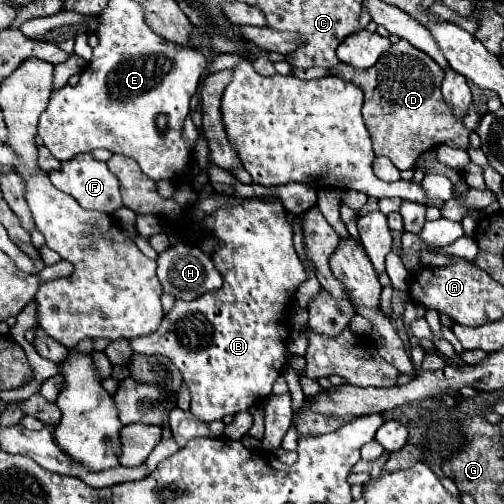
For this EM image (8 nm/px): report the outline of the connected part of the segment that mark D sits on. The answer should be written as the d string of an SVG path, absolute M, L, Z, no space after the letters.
M400 39L394 43L374 67L360 71L348 63L338 63L334 69L328 69L328 73L350 81L364 91L362 115L372 137L372 149L376 155L388 157L400 171L412 169L416 157L422 151L438 145L468 149L470 131L442 99L442 67L432 57L424 55L424 51L412 47L408 41Z

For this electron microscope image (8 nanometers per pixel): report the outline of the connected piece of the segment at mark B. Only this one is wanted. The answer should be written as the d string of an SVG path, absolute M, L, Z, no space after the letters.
M112 155L112 159L106 165L120 181L124 207L140 215L158 217L160 221L170 225L168 229L172 233L182 233L196 239L218 239L218 247L212 253L212 261L224 279L220 289L208 291L196 301L176 301L172 311L164 315L160 327L152 335L144 335L140 339L130 341L132 349L144 355L164 355L180 369L192 395L190 413L204 423L212 423L216 419L222 419L224 415L246 411L252 405L264 401L272 393L274 381L286 367L286 341L291 331L291 322L286 322L290 314L286 313L292 308L296 289L308 279L308 271L304 269L302 261L298 259L292 247L292 227L288 223L282 203L264 202L256 198L244 200L238 206L228 209L216 209L210 215L198 209L184 209L174 199L160 197L156 191L156 183L150 177L146 177L140 171L138 163L130 157Z

